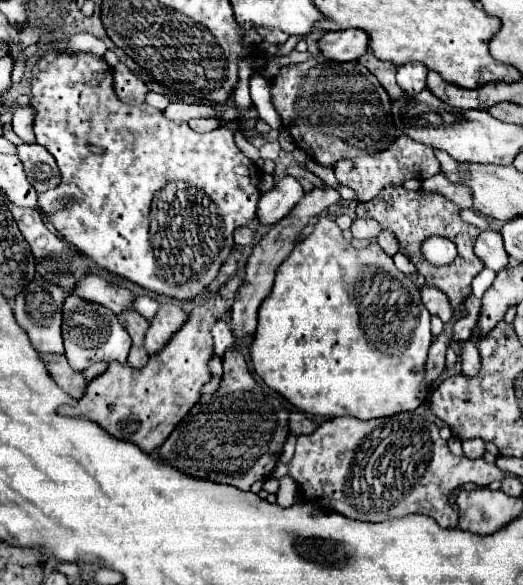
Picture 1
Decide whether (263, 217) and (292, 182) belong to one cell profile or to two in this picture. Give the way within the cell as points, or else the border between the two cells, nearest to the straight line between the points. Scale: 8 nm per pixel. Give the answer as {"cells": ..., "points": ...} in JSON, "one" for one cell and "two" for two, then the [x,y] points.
{"cells":"one","points":[[271,216],[283,204]]}

